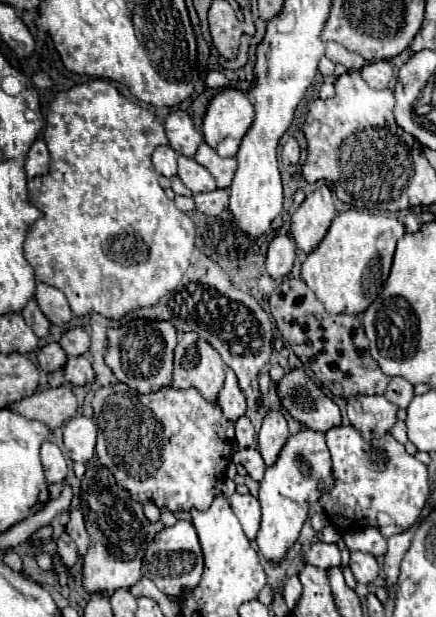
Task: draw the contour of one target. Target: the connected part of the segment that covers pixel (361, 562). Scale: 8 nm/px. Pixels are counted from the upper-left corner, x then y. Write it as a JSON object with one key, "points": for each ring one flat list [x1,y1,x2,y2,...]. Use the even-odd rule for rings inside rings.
{"points":[[352,552,350,554,350,568,354,572,354,578,362,584,372,584,378,578,378,562,368,552]]}

